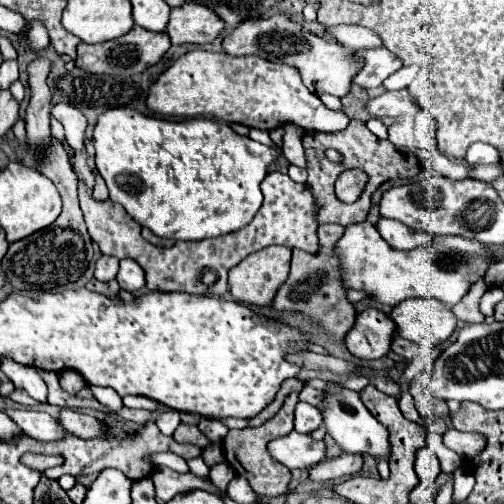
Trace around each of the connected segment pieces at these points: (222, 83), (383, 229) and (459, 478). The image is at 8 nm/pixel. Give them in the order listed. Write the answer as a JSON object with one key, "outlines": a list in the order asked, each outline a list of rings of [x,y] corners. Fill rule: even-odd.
{"outlines":[[[[202,49],[190,51],[174,61],[174,65],[168,67],[150,87],[146,105],[160,115],[214,115],[226,123],[242,123],[266,131],[286,123],[296,123],[302,129],[336,133],[344,131],[344,127],[350,123],[342,111],[328,109],[304,87],[296,67],[272,63],[256,55],[232,57]]],[[[380,217],[378,221],[378,231],[394,249],[416,249],[422,247],[424,243],[432,243],[432,237],[428,233],[410,229],[400,221],[384,219],[384,217]]],[[[464,466],[453,473],[453,498],[457,503],[463,502],[473,490],[475,478]]]]}

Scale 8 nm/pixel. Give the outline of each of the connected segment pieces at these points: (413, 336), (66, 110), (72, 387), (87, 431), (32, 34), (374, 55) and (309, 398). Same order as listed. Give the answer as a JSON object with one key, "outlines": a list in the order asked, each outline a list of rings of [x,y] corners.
{"outlines":[[[[408,299],[396,305],[390,317],[400,337],[428,349],[444,343],[458,321],[450,307],[436,299]]],[[[58,103],[52,107],[52,117],[58,119],[62,125],[64,125],[64,131],[66,131],[66,141],[68,145],[74,149],[74,151],[84,151],[86,153],[86,147],[84,147],[84,129],[88,125],[84,113],[68,103]]],[[[62,371],[60,375],[58,375],[58,379],[60,379],[60,387],[64,389],[64,391],[68,391],[68,393],[78,393],[82,387],[86,387],[86,383],[84,383],[84,379],[78,375],[78,373],[74,373],[74,371]]],[[[62,409],[60,411],[60,423],[66,431],[78,435],[78,437],[84,437],[84,439],[90,439],[90,437],[96,437],[100,433],[100,421],[90,417],[90,415],[82,415],[82,413],[76,413],[72,409]]],[[[32,21],[30,31],[28,31],[28,39],[30,39],[32,49],[44,49],[44,47],[50,43],[50,39],[48,39],[48,29],[44,27],[42,21]]],[[[386,47],[356,51],[356,57],[364,59],[364,67],[354,77],[354,83],[364,89],[380,87],[386,77],[390,77],[394,71],[398,71],[402,67],[402,61],[396,55],[392,55]]],[[[304,387],[304,391],[300,393],[300,401],[306,401],[306,403],[310,403],[310,405],[320,405],[322,401],[324,401],[324,395],[322,395],[322,391],[318,391],[318,389],[314,389],[314,387]]]]}

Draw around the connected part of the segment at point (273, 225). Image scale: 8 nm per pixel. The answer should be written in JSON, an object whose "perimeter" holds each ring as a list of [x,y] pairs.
{"perimeter":[[[272,171],[266,175],[262,183],[264,203],[258,215],[240,231],[232,231],[228,235],[202,239],[202,241],[178,241],[174,247],[164,249],[148,243],[140,235],[140,225],[120,207],[118,203],[104,201],[98,203],[92,199],[92,193],[86,191],[84,183],[80,181],[80,207],[84,211],[84,219],[88,225],[90,237],[100,245],[104,255],[116,255],[118,259],[130,257],[134,259],[146,273],[148,289],[150,291],[188,291],[196,295],[214,295],[222,297],[228,287],[228,271],[238,265],[250,253],[256,253],[268,245],[286,245],[298,247],[304,251],[318,251],[316,239],[316,199],[308,185],[300,185],[292,181],[288,175]]]}

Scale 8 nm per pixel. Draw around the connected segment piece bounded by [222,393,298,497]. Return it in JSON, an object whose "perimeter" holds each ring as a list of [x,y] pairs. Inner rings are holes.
{"perimeter":[[[292,393],[286,403],[282,405],[282,409],[278,411],[278,415],[270,421],[266,421],[262,427],[248,427],[248,429],[232,429],[226,439],[224,439],[224,457],[226,461],[230,463],[230,467],[234,467],[234,473],[240,475],[240,477],[246,477],[250,487],[260,495],[260,497],[278,497],[278,495],[284,495],[288,493],[288,483],[290,483],[290,469],[284,467],[282,463],[278,463],[276,459],[270,457],[268,453],[268,443],[272,439],[278,439],[278,437],[284,437],[288,435],[292,429],[294,429],[294,409],[296,409],[296,403],[298,403],[298,395]]]}

